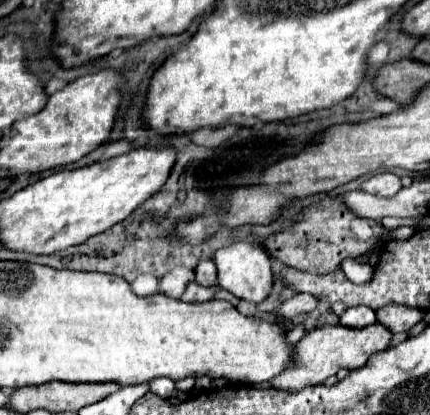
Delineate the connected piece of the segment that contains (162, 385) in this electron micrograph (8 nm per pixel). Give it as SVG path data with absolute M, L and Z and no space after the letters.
M153 379L151 381L151 391L163 399L171 399L177 395L177 387L175 387L175 381L173 379Z

